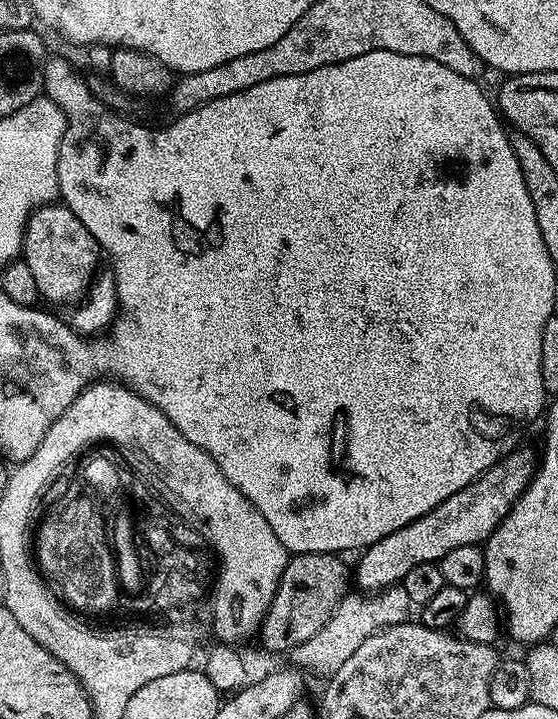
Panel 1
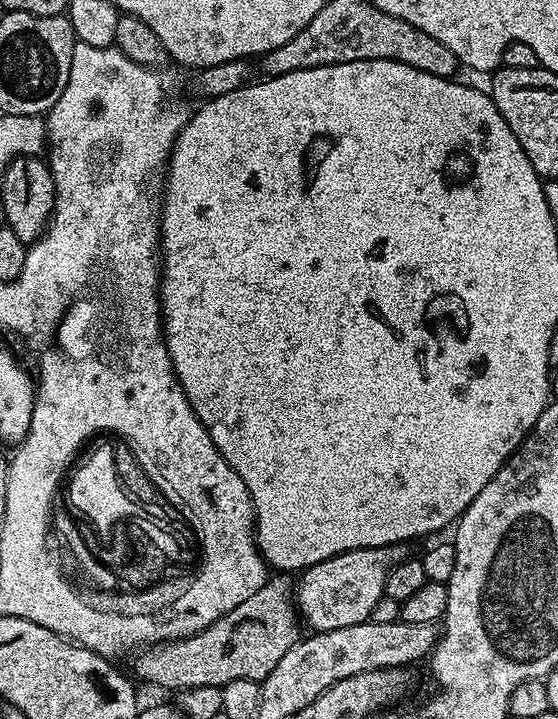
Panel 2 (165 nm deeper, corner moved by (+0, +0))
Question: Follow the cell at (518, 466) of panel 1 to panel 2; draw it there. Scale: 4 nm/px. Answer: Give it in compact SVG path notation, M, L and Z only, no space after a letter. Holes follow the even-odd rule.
M391 544L385 548L359 548L338 554L334 558L326 558L326 562L318 562L314 566L305 568L299 573L294 584L294 605L298 616L305 625L309 624L312 632L326 630L342 630L342 626L354 626L371 617L374 606L383 598L386 578L394 566L409 559L408 544Z

